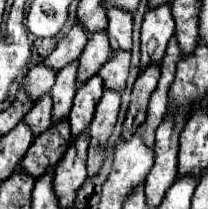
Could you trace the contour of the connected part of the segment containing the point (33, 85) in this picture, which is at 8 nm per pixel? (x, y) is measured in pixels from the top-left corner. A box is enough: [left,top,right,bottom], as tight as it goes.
[23,63,55,103]

